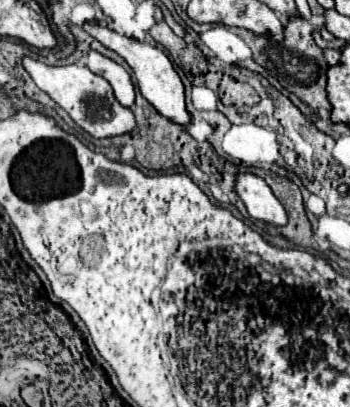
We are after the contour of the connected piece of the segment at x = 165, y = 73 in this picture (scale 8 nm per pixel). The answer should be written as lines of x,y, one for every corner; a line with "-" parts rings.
84,24
82,26
90,36
94,36
98,42
102,42
106,48
114,50
118,56
122,56
128,66
134,70
134,76
138,80
138,88
142,92
142,96
152,104
152,108
156,112
160,112
164,118
172,120
174,124
180,124
180,126
188,126
192,122
192,114
186,110
186,98
184,98
184,84
178,76
178,72
174,70
172,62
168,60
168,56
158,50
156,46
150,46
150,44
144,44
144,42
138,42
134,38
128,38
128,36
122,36
102,24

